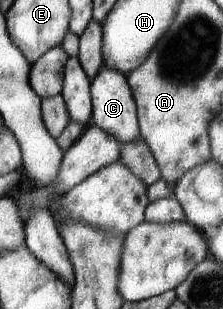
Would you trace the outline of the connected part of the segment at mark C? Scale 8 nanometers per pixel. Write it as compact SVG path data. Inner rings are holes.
M109 67L101 68L100 74L95 75L94 79L90 81L90 88L92 90L93 112L91 118L93 123L99 125L107 134L113 134L121 144L141 137L136 104L123 73Z

